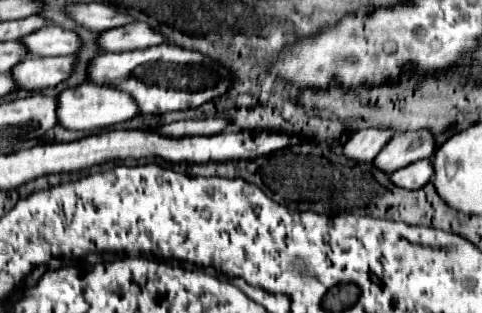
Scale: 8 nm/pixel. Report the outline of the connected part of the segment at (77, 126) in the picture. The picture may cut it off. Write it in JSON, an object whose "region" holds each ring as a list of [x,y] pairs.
{"region":[[[83,83],[75,89],[65,89],[65,91],[61,91],[57,101],[61,103],[59,123],[65,129],[73,129],[73,131],[105,129],[105,127],[111,127],[117,123],[131,121],[141,113],[135,99],[129,93],[117,91],[113,87],[105,87],[105,85],[95,85],[95,83]]]}

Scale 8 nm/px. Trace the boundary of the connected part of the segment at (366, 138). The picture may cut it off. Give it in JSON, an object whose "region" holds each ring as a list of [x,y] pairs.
{"region":[[[383,127],[383,129],[363,129],[351,135],[347,145],[343,147],[343,153],[349,155],[349,159],[357,161],[373,161],[373,157],[379,155],[379,151],[393,139],[395,131]]]}

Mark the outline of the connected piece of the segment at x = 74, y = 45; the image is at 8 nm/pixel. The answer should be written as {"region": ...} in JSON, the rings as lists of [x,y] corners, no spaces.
{"region":[[[49,25],[29,37],[23,39],[29,51],[39,57],[55,57],[55,55],[77,55],[83,47],[81,37],[75,31]]]}

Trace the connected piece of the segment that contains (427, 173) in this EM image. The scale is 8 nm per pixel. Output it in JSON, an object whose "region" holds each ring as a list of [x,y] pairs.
{"region":[[[423,159],[423,161],[411,163],[395,173],[391,173],[391,181],[399,187],[405,187],[405,189],[421,189],[423,185],[433,181],[433,175],[435,175],[433,161]]]}

